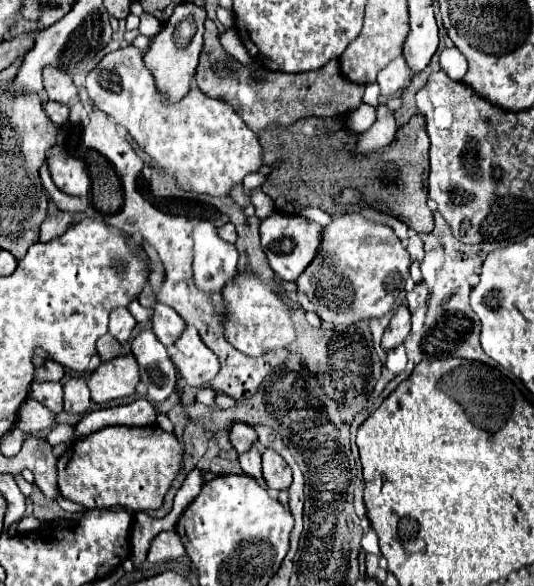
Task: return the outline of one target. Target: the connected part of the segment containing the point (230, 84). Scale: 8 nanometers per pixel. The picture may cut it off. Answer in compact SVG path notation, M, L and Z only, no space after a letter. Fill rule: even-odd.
M206 21L204 31L204 47L200 53L200 63L196 69L198 87L214 99L228 103L244 123L260 137L264 127L272 127L272 123L280 123L280 127L294 123L296 119L304 119L310 115L316 117L336 117L348 113L352 107L362 103L364 87L348 81L340 71L340 61L332 59L322 69L308 73L280 73L280 71L264 71L264 75L256 77L256 65L242 65L232 55L228 55L220 43L218 29L214 21Z

